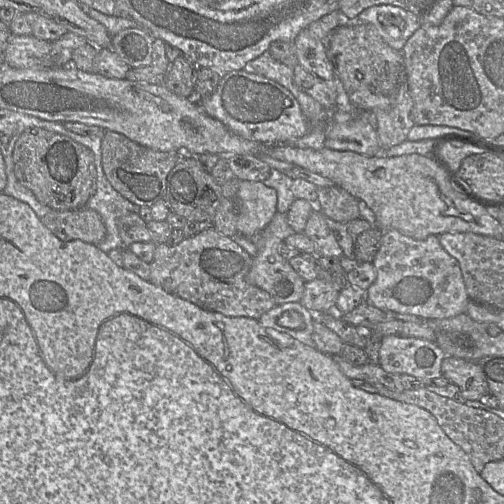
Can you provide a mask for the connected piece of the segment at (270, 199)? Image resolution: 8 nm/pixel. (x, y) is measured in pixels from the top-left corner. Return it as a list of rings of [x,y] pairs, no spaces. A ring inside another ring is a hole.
[[[241,180],[236,194],[237,234],[256,236],[277,212],[277,193],[262,181]]]

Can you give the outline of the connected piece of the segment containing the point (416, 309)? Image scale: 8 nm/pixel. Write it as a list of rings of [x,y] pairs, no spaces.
[[[397,230],[383,231],[380,248],[372,264],[376,269],[376,279],[365,291],[365,301],[385,311],[411,314],[422,319],[451,318],[465,313],[470,301],[458,261],[441,246],[437,235],[424,240],[416,240]]]

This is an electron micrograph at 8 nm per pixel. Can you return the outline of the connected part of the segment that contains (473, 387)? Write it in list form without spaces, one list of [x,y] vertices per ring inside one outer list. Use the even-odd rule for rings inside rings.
[[[446,356],[442,362],[441,374],[459,387],[466,400],[479,400],[490,392],[484,372],[476,361]]]

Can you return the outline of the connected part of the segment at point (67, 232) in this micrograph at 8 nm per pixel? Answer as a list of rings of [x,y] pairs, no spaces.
[[[88,207],[52,210],[41,217],[41,221],[63,241],[79,239],[97,245],[106,237],[106,227],[100,215]]]

